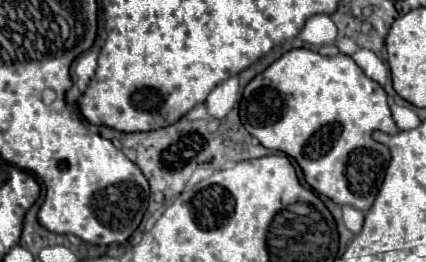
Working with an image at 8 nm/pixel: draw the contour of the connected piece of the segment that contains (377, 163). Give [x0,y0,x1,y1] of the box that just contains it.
[240,48,398,212]

